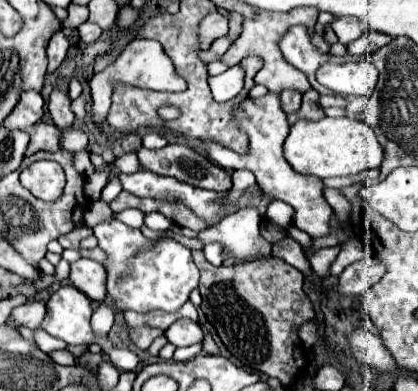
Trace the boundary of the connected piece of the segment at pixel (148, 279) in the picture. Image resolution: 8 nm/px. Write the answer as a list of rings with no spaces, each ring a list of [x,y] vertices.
[[[118,219],[98,223],[94,227],[94,237],[98,239],[98,247],[108,253],[108,295],[114,299],[114,305],[120,311],[134,309],[138,313],[146,313],[162,309],[170,313],[182,307],[188,301],[188,295],[198,287],[200,271],[192,261],[190,249],[174,239],[142,251],[150,239],[146,239],[140,229],[132,229]]]

